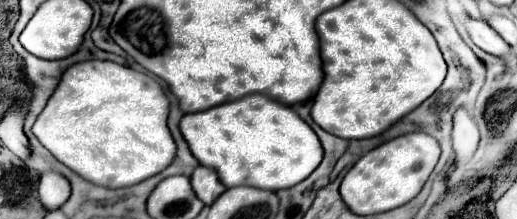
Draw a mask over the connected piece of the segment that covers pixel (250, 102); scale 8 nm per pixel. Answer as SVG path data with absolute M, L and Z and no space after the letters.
M264 94L244 96L204 112L186 114L180 130L196 160L214 168L228 188L240 184L274 192L292 188L318 168L324 154L314 130L290 106Z

